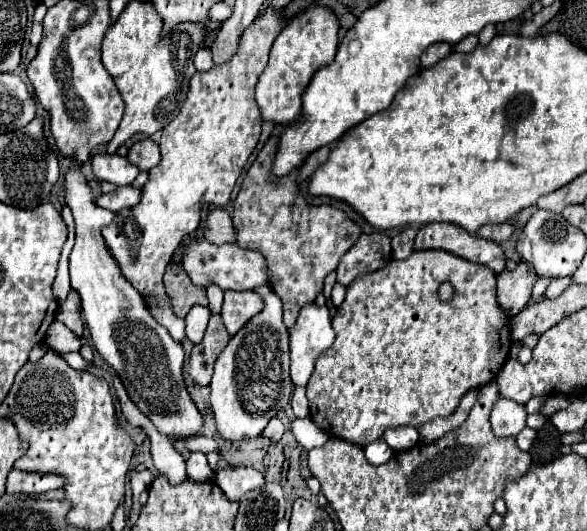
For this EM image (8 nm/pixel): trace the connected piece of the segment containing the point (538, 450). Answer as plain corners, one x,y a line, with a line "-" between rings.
547,421
545,427
539,431
539,437
531,449
531,457
535,465
547,465
555,461
555,457
559,459
561,455
563,455
561,433
557,431
557,427
551,421

